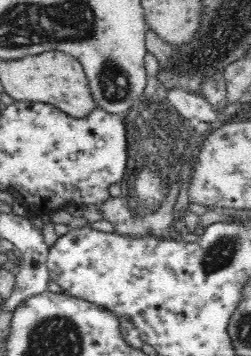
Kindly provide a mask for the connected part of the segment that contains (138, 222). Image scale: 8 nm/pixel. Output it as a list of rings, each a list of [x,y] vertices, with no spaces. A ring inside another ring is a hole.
[[[157,95],[148,105],[141,105],[139,100],[134,102],[124,113],[123,122],[128,144],[126,173],[120,183],[121,196],[110,196],[99,207],[103,219],[110,222],[119,234],[160,237],[158,233],[164,232],[165,239],[188,240],[194,234],[186,226],[184,217],[195,208],[187,204],[176,215],[174,207],[180,189],[191,187],[193,168],[199,161],[204,136],[196,134],[190,119],[182,116],[170,103],[165,105]],[[173,222],[172,230],[169,230],[168,226]]]

